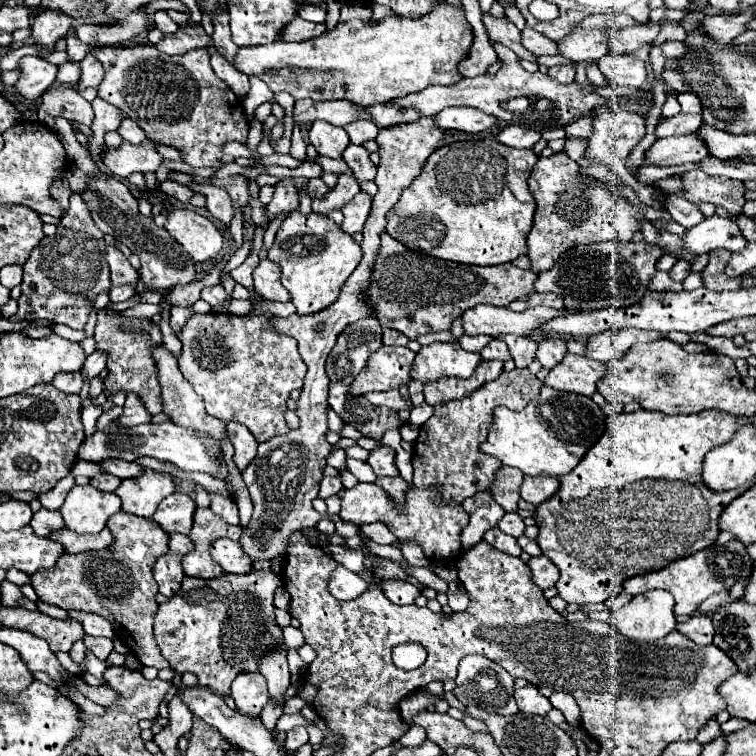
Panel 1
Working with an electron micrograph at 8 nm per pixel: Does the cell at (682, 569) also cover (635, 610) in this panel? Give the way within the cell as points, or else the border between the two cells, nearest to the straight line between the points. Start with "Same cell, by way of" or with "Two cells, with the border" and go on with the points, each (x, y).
Two cells, with the border (633, 598), (652, 589), (669, 591), (675, 599), (674, 613), (677, 616)

